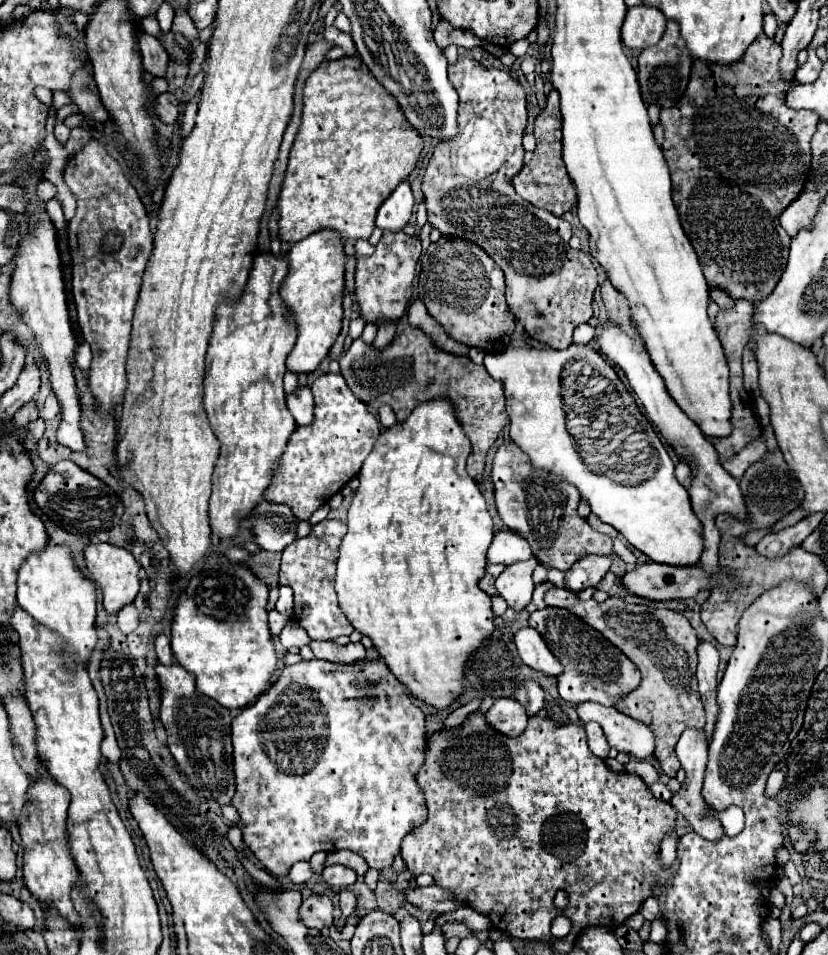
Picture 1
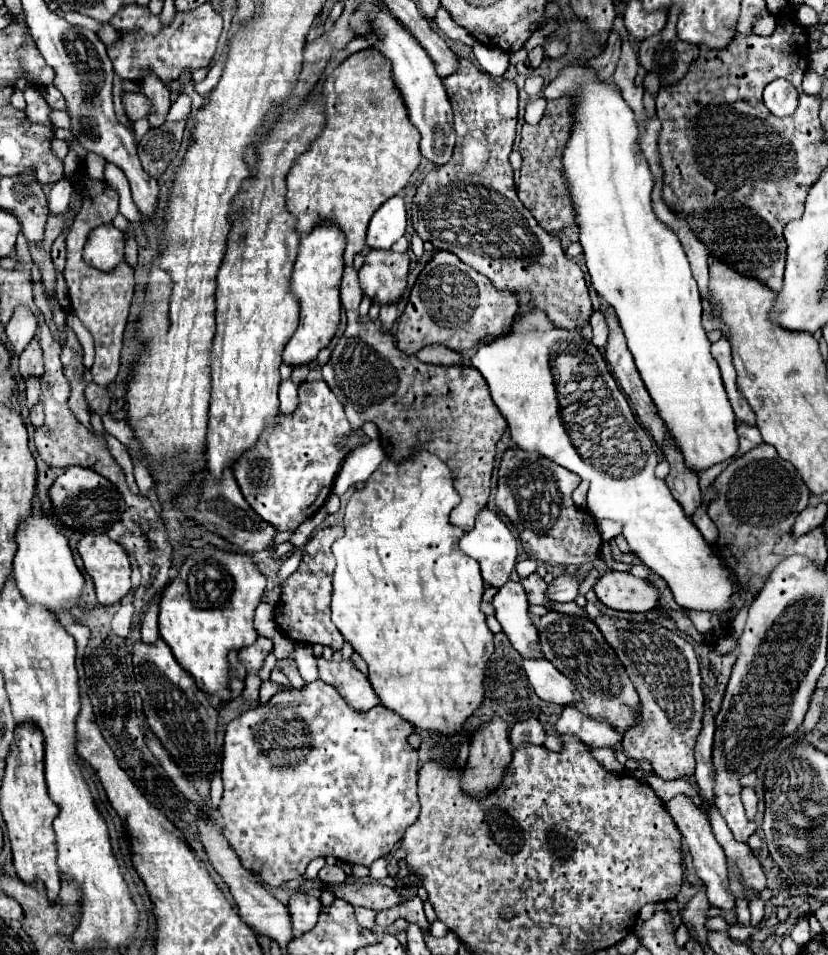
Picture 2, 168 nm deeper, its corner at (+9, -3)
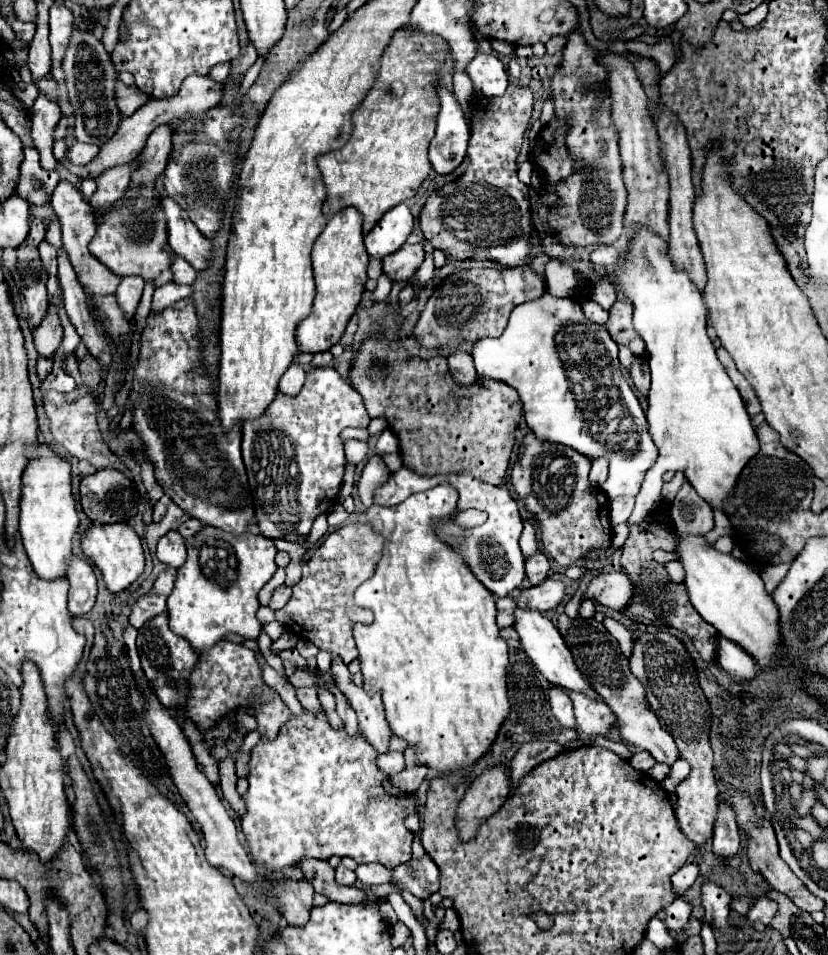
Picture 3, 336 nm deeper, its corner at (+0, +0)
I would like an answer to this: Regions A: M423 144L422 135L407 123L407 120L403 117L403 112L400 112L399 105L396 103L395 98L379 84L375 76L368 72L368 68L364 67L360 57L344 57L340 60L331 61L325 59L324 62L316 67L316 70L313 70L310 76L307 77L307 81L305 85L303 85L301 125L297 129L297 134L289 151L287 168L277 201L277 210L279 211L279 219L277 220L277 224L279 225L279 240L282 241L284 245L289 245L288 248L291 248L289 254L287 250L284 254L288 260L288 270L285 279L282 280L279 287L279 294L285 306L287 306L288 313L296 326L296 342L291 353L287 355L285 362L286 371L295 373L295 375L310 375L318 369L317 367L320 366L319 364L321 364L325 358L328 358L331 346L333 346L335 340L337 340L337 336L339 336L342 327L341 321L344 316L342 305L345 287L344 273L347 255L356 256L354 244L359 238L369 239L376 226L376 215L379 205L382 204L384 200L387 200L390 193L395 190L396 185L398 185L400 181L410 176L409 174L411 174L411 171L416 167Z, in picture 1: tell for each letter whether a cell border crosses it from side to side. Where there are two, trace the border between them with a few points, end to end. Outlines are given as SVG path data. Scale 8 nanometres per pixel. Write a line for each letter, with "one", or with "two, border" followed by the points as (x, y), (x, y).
A: two, border (288, 244), (319, 229), (329, 228), (334, 230), (341, 238), (346, 256)

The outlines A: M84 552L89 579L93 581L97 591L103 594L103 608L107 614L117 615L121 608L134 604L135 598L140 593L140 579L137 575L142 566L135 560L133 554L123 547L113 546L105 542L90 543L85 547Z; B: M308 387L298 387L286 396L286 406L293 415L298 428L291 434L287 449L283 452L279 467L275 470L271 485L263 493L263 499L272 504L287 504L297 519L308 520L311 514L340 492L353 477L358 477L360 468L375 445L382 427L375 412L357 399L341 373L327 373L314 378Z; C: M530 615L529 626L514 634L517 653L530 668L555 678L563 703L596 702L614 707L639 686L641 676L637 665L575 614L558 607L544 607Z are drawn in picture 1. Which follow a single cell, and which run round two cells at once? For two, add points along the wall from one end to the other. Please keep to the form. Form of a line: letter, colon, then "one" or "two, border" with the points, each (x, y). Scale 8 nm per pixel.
A: one
B: two, border (309, 386), (313, 398), (313, 419), (309, 425), (298, 426)
C: two, border (528, 626), (532, 627), (541, 636), (546, 647), (562, 667), (554, 677)

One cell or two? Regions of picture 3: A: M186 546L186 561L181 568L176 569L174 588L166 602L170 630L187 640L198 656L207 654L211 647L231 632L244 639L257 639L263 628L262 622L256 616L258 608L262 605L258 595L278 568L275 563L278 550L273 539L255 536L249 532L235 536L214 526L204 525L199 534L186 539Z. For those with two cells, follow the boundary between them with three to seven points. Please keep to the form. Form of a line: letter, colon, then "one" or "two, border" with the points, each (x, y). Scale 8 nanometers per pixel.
A: one

